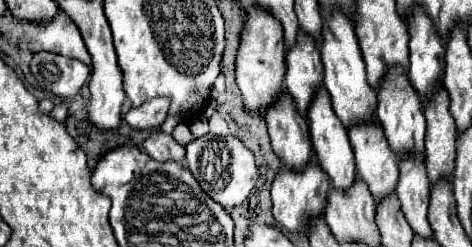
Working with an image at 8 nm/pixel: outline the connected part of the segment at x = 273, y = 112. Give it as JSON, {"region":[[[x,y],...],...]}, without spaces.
{"region":[[[281,93],[279,99],[263,111],[267,121],[269,137],[273,151],[281,157],[283,165],[291,169],[303,169],[311,161],[311,143],[309,143],[309,125],[305,115],[299,115],[293,97]]]}

